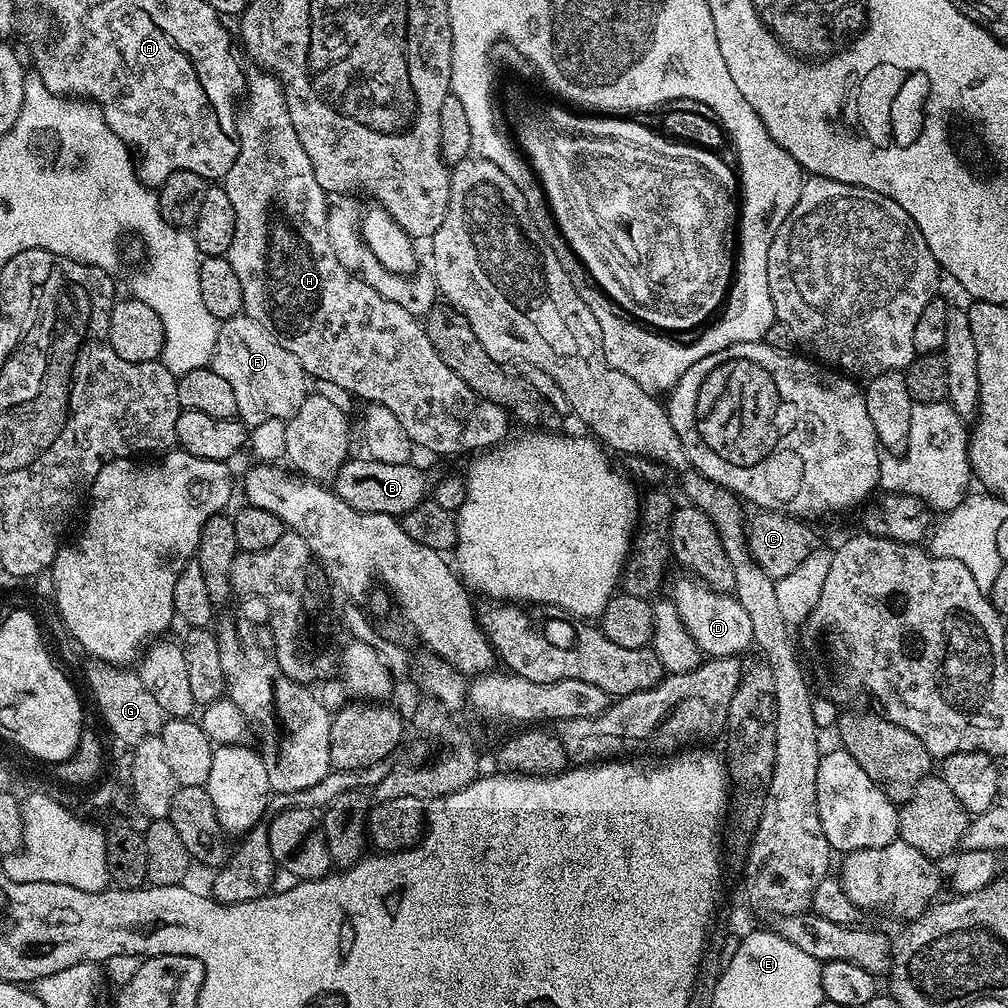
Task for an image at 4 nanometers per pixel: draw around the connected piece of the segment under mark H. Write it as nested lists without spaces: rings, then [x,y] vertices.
[[[256,70],[253,73],[253,76],[247,77],[242,107],[236,118],[236,134],[240,138],[238,158],[234,158],[234,166],[230,166],[228,173],[222,177],[222,186],[230,198],[230,203],[234,205],[234,242],[230,242],[227,258],[230,266],[234,266],[234,274],[238,274],[238,282],[242,282],[243,315],[254,318],[254,322],[262,322],[262,326],[266,326],[266,330],[270,330],[278,338],[278,342],[286,346],[286,350],[290,350],[290,354],[294,354],[298,362],[302,362],[304,371],[309,377],[316,379],[317,376],[318,379],[325,380],[326,383],[333,384],[344,392],[353,392],[368,404],[386,406],[386,410],[390,410],[394,418],[402,422],[402,427],[406,429],[406,434],[410,434],[413,445],[417,449],[425,448],[426,451],[437,452],[440,456],[456,456],[459,452],[476,454],[481,450],[497,447],[508,432],[509,409],[480,397],[458,374],[450,370],[450,366],[442,362],[438,350],[434,350],[428,337],[427,327],[414,314],[410,314],[410,310],[398,306],[398,302],[390,302],[390,298],[382,298],[382,294],[378,294],[378,290],[374,290],[374,286],[370,286],[367,279],[361,278],[357,273],[348,272],[346,266],[338,262],[338,257],[334,255],[334,250],[330,246],[328,233],[330,196],[322,190],[322,186],[318,186],[318,178],[314,178],[314,166],[310,166],[310,158],[306,158],[306,150],[302,150],[302,142],[298,142],[298,130],[294,130],[294,121],[290,118],[290,110],[284,97],[284,88],[275,76],[263,70]]]

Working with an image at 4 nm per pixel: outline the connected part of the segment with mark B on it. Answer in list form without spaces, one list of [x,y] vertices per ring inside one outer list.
[[[349,458],[334,477],[334,491],[342,502],[354,506],[359,512],[373,512],[374,514],[390,514],[403,518],[414,506],[423,500],[429,499],[430,484],[428,476],[420,468],[415,468],[415,463],[387,464],[371,458],[355,460]]]

